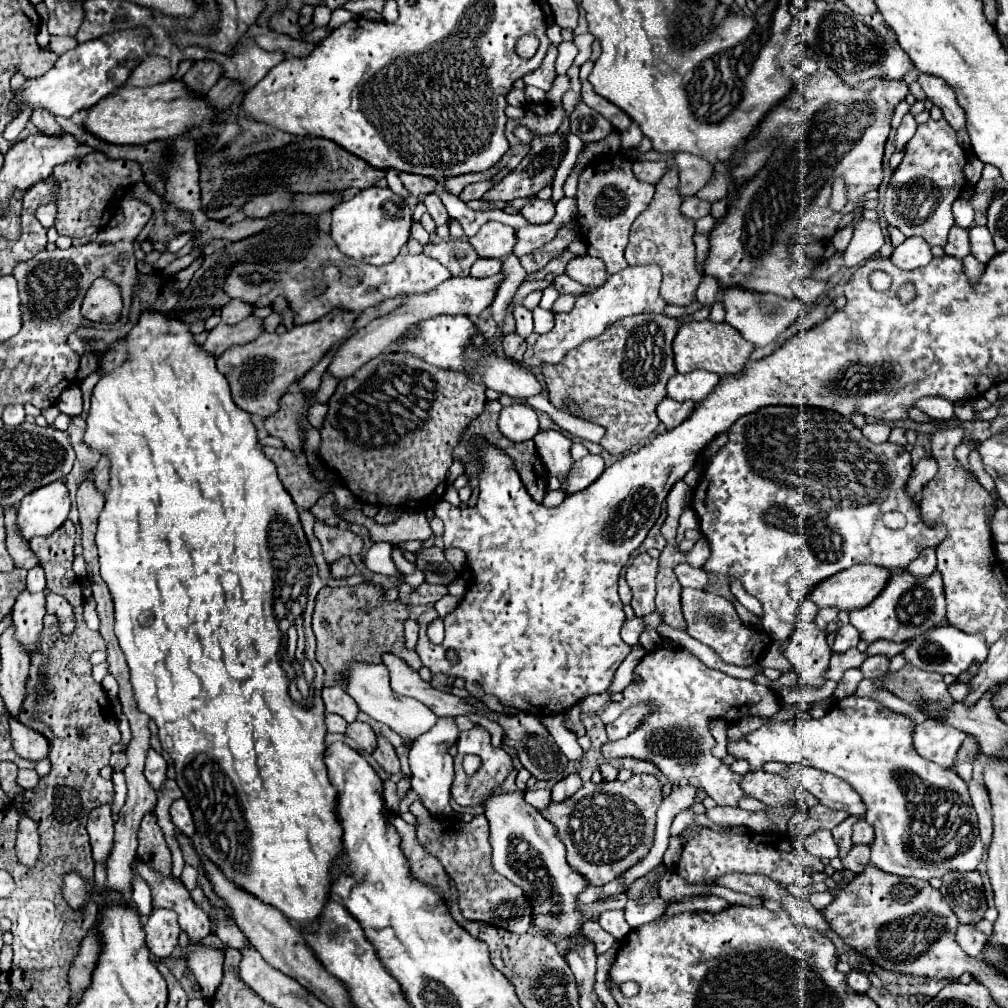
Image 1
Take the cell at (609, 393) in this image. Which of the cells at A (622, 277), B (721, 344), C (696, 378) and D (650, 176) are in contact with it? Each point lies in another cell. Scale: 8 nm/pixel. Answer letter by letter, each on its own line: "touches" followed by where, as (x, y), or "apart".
A: touches (601, 333)
B: touches (672, 349)
C: touches (667, 384)
D: apart

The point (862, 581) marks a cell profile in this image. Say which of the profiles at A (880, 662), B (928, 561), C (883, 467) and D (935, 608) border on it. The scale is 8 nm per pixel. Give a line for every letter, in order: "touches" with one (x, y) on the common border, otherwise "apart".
A: apart
B: apart
C: touches (850, 567)
D: touches (876, 597)

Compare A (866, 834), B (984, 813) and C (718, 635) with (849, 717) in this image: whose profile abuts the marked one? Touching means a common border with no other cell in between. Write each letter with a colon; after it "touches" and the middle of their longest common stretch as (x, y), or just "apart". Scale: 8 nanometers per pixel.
A: touches (872, 829)
B: touches (976, 816)
C: apart

